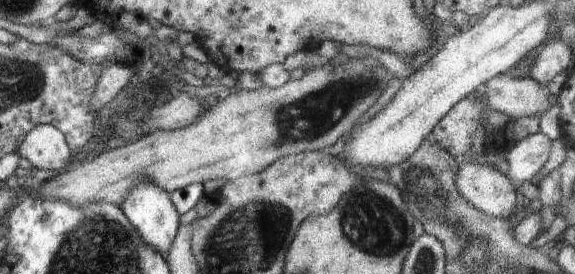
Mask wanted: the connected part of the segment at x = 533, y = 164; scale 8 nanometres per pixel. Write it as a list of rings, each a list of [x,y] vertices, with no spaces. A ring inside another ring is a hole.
[[[541,131],[512,144],[513,148],[505,152],[505,157],[509,164],[507,176],[514,186],[531,180],[545,166],[551,144],[552,140]]]

